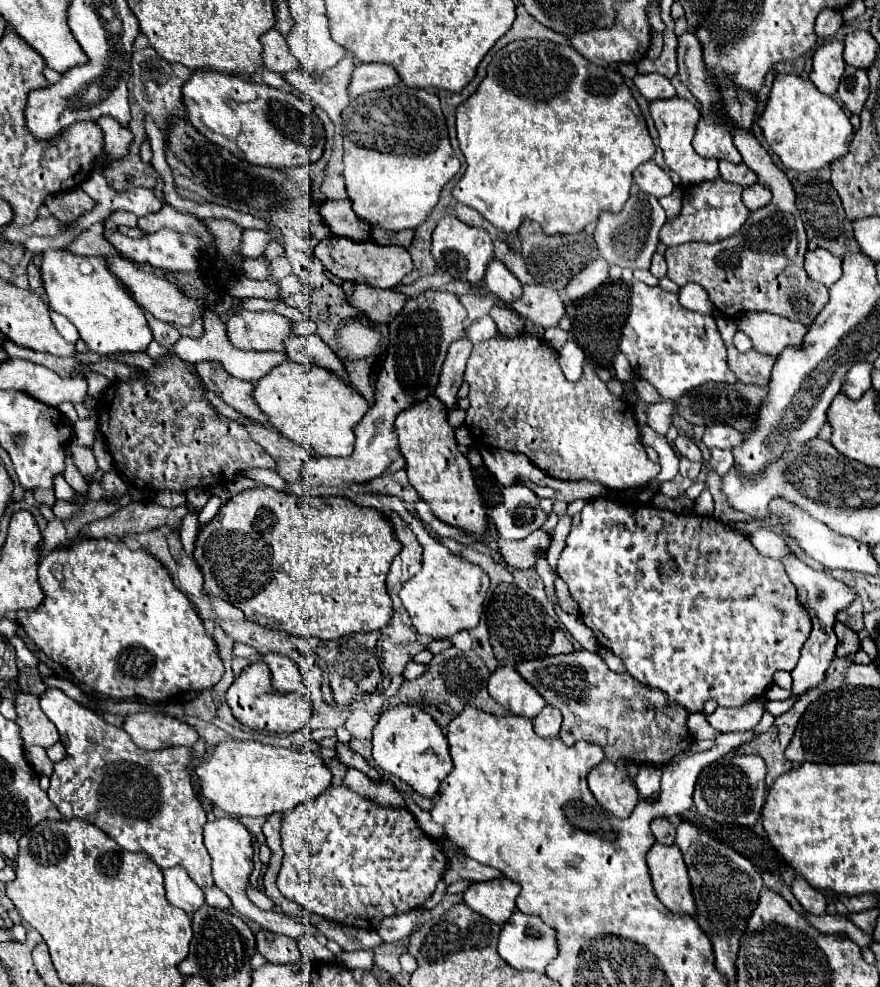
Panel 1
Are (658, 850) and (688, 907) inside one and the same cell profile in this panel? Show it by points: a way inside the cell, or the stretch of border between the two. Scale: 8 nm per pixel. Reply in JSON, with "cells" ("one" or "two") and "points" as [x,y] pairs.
{"cells":"one","points":[[671,881],[687,898]]}

